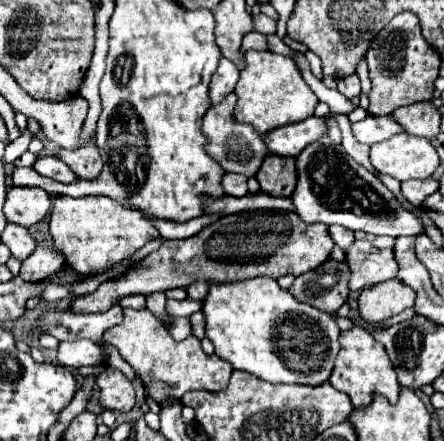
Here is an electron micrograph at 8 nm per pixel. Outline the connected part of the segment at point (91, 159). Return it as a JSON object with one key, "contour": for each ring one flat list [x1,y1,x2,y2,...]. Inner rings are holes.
{"contour":[[94,140,82,148,78,148,76,152,61,149,56,156,60,160,64,160,80,180,94,180,102,172,102,160,100,160]]}

